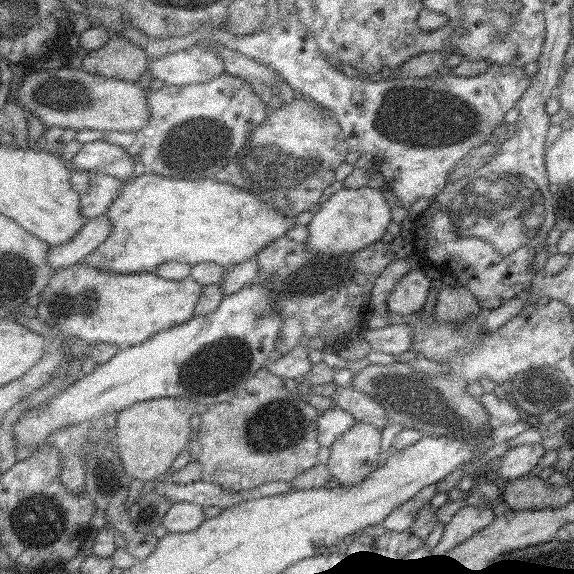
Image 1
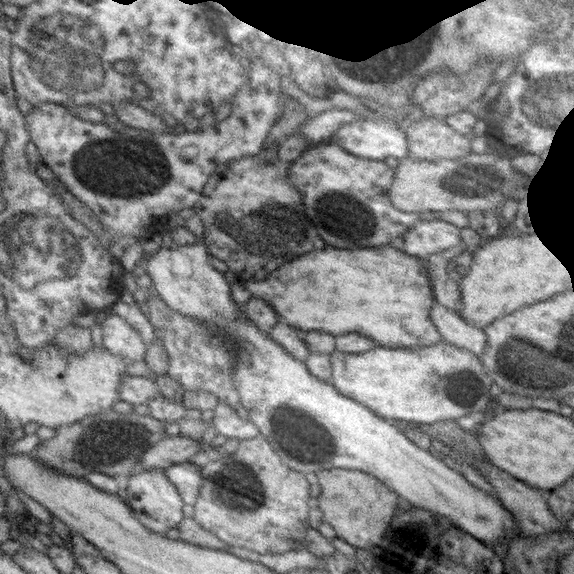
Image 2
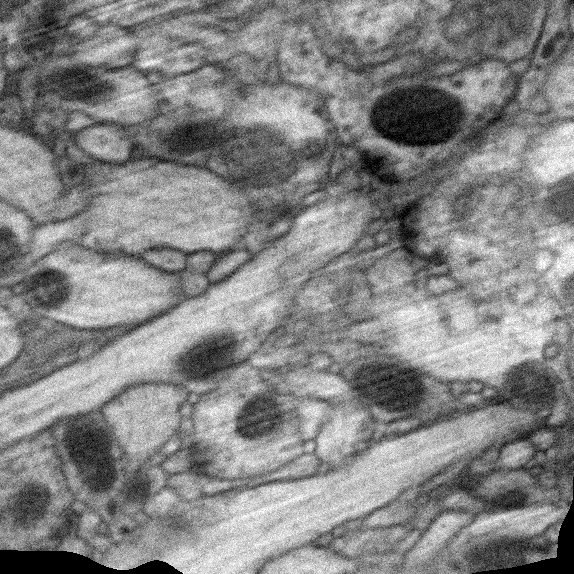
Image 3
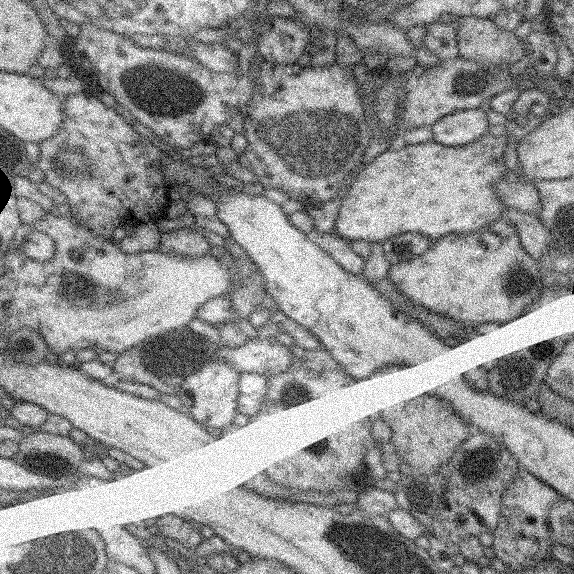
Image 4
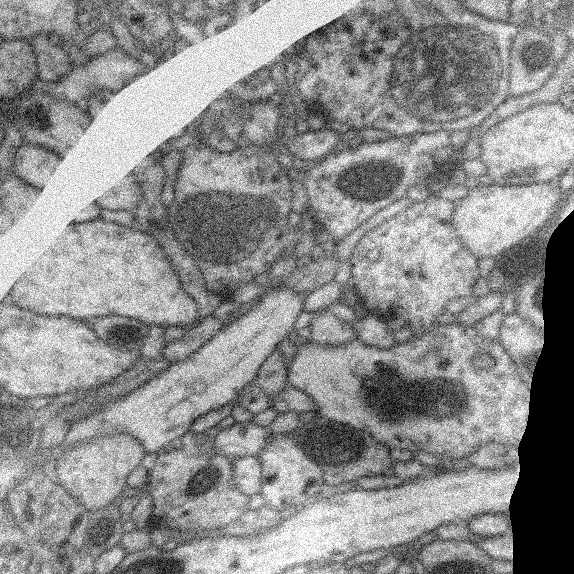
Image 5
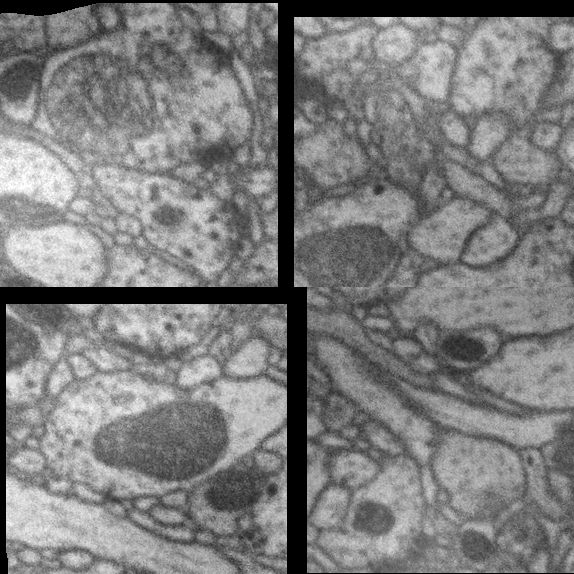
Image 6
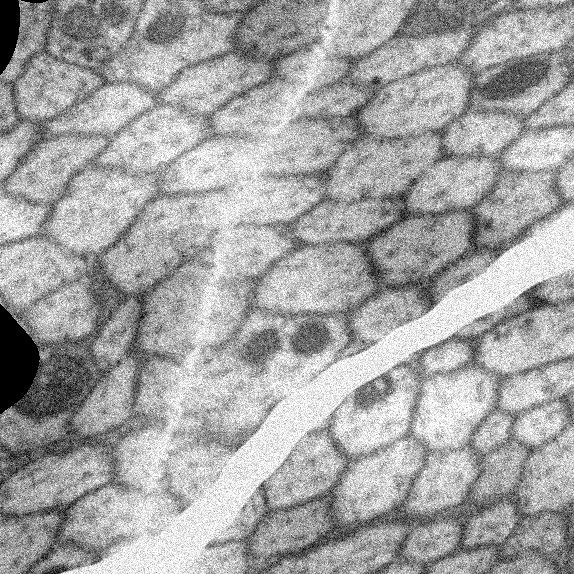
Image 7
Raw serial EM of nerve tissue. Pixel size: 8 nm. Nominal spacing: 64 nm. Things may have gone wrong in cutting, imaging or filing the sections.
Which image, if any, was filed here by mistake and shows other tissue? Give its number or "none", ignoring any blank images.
7

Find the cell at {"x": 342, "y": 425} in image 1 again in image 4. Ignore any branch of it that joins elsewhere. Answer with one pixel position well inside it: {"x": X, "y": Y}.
{"x": 252, "y": 388}

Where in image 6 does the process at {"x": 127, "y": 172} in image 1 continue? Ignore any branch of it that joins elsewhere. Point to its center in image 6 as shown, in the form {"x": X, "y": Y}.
{"x": 493, "y": 243}

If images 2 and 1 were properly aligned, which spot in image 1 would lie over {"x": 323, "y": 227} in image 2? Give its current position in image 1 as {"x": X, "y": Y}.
{"x": 216, "y": 158}

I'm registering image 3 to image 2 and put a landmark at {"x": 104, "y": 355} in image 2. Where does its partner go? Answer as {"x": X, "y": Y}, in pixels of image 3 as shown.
{"x": 413, "y": 302}

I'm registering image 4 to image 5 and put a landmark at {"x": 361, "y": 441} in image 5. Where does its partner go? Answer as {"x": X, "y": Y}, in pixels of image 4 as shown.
{"x": 150, "y": 347}

